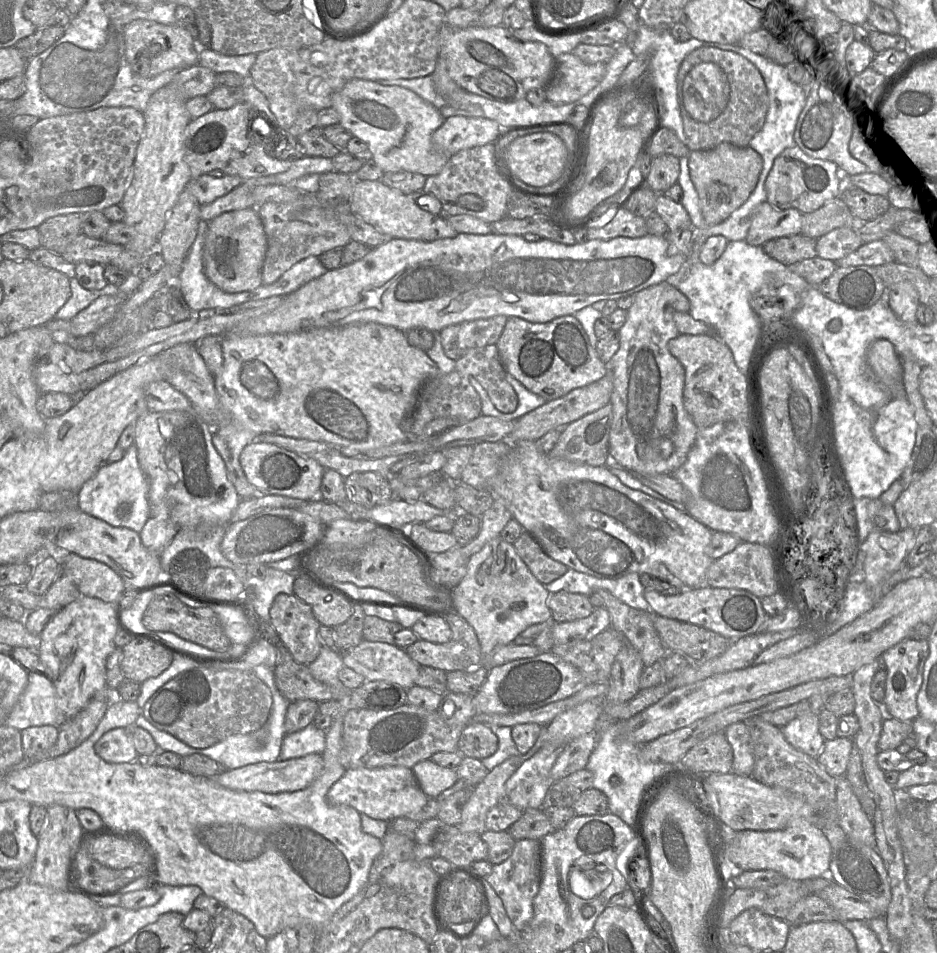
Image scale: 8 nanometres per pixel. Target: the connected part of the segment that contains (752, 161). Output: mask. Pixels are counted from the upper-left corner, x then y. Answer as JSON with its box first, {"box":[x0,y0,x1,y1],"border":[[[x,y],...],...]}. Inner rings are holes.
{"box":[689,143,762,228],"border":[[[721,143],[710,150],[689,152],[690,179],[699,197],[706,228],[724,221],[745,203],[757,185],[762,166],[762,157],[749,146]]]}

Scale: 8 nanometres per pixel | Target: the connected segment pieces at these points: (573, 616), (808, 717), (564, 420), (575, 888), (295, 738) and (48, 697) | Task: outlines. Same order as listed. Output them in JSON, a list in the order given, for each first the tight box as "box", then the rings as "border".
[{"box":[547,591,595,623],"border":[[[567,591],[550,594],[547,606],[552,620],[560,623],[586,618],[595,609],[589,601],[589,596]]]},{"box":[781,714,825,759],"border":[[[802,714],[781,728],[789,744],[813,759],[817,759],[825,743],[819,733],[818,714]]]},{"box":[502,370,613,444],"border":[[[608,370],[607,374],[600,380],[585,387],[574,389],[565,396],[549,401],[543,406],[515,420],[513,431],[502,441],[507,441],[510,444],[516,444],[523,440],[537,441],[549,431],[563,429],[568,424],[609,404],[612,392],[613,375]]]},{"box":[569,864,612,900],"border":[[[599,864],[598,873],[603,874],[603,878],[590,875],[580,867],[572,866],[569,874],[569,884],[571,891],[578,897],[589,900],[599,895],[612,881],[612,873],[609,869]]]},{"box":[279,723,326,760],"border":[[[314,723],[305,728],[286,734],[283,738],[279,760],[300,758],[308,754],[322,754],[326,746],[326,734]]]},{"box":[5,672,67,730],"border":[[[29,672],[27,686],[6,718],[5,724],[18,730],[32,726],[60,727],[67,720],[56,704],[56,693],[47,675]]]}]

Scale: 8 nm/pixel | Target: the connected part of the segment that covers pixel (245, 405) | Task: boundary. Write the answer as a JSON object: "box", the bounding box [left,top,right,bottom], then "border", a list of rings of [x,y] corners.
{"box":[213,322,440,500],"border":[[[365,322],[365,323],[355,323],[355,324],[350,324],[346,326],[339,326],[339,327],[317,327],[317,328],[311,328],[303,331],[299,331],[296,333],[288,333],[288,334],[270,334],[270,335],[260,335],[260,336],[241,336],[236,333],[232,332],[225,332],[223,335],[220,336],[220,343],[221,343],[221,349],[223,353],[223,368],[221,372],[214,377],[214,384],[215,388],[218,394],[218,398],[220,401],[220,404],[223,408],[223,410],[230,416],[230,423],[224,426],[220,426],[217,428],[213,428],[214,433],[213,433],[213,444],[216,447],[218,453],[221,455],[224,464],[226,466],[227,470],[227,475],[229,480],[232,482],[234,485],[239,497],[241,500],[247,500],[251,499],[254,497],[257,497],[260,495],[258,490],[249,483],[247,480],[244,471],[241,467],[240,464],[240,454],[242,450],[250,443],[254,442],[260,435],[281,435],[281,436],[286,436],[286,437],[291,437],[291,438],[300,438],[300,439],[308,439],[308,440],[314,440],[314,441],[320,441],[320,442],[326,442],[330,444],[335,444],[339,446],[344,446],[347,448],[350,448],[352,450],[356,450],[358,452],[367,452],[369,450],[381,448],[384,446],[388,446],[397,442],[402,442],[402,441],[409,441],[409,439],[413,439],[414,437],[420,435],[423,432],[423,429],[419,432],[413,431],[413,424],[414,424],[414,414],[416,411],[416,408],[420,402],[423,401],[431,401],[433,398],[433,392],[436,390],[436,378],[440,375],[439,369],[437,364],[432,361],[427,353],[415,346],[412,346],[406,336],[405,333],[398,328],[395,328],[393,326],[388,326],[388,325],[383,325],[375,322]]]}

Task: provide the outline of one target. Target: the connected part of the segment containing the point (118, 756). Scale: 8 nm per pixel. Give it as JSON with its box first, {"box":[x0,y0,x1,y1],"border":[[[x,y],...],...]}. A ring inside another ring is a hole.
{"box":[95,727,138,763],"border":[[[124,727],[103,734],[95,744],[95,751],[109,763],[132,763],[138,757],[134,743]]]}

